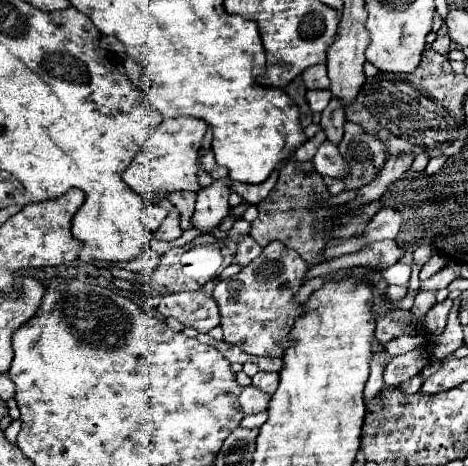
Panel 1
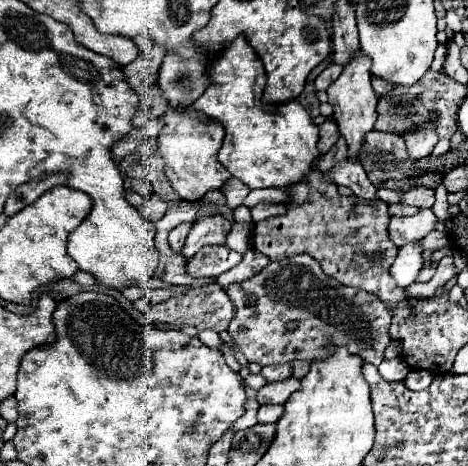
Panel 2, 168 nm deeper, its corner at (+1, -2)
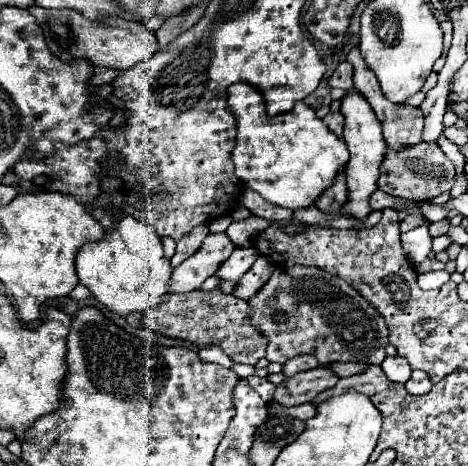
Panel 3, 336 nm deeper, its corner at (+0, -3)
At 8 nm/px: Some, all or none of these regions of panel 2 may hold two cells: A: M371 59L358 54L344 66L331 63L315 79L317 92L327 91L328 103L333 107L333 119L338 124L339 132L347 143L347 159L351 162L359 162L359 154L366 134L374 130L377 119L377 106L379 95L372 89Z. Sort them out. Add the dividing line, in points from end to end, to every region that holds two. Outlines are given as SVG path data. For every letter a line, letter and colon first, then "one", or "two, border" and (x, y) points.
A: two, border (343, 66), (341, 72), (327, 87), (327, 90)

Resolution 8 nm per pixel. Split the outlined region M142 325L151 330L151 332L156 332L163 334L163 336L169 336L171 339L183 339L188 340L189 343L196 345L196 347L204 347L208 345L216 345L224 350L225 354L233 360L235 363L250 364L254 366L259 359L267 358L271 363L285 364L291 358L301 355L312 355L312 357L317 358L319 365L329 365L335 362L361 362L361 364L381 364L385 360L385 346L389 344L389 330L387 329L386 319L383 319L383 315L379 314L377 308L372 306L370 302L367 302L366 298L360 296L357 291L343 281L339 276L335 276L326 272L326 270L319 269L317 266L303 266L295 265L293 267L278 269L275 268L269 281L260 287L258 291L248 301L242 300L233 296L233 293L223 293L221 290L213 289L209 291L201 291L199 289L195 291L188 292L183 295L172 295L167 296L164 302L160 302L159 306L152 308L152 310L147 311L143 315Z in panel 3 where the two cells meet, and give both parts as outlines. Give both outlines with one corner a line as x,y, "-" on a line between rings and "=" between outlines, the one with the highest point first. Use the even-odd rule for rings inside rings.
317,266
275,268
269,281
248,298
248,317
252,329
256,329
264,339
264,357
271,363
283,365
289,359
301,355
312,355
317,358
319,365
324,366
335,362
381,364
385,360
385,346
389,344
386,319
353,286
=
197,289
183,295
167,296
164,302
159,303
159,306
152,308
152,310
147,311
143,315
142,325
151,330
151,332
169,336
171,339
188,340
189,343
191,342
196,347
207,347
212,344
219,346
230,360
233,360
235,363
254,366
259,359
264,358
265,341
260,337
260,333
251,327
248,317
248,301
233,296
233,293
223,293
218,289
213,289
210,292

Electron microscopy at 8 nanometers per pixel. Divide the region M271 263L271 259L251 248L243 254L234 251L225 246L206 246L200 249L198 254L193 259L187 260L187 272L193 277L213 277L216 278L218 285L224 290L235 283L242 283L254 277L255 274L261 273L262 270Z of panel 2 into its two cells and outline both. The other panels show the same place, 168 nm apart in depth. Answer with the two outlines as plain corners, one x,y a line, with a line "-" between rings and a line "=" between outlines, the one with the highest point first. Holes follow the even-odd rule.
206,246
200,249
193,259
187,260
187,272
193,277
213,277
218,278
222,273
230,271
242,261
243,254
225,246
=
251,248
243,253
242,261
238,265
230,269
230,271
222,273
216,278
216,281
225,290
230,285
251,279
255,274
261,273
270,263
271,259
267,255

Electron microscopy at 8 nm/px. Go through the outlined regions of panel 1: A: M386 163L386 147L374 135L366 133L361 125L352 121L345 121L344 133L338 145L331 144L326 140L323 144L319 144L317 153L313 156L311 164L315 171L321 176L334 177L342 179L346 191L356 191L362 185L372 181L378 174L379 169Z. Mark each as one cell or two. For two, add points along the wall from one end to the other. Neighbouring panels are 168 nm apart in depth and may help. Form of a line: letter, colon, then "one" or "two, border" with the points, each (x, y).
A: two, border (336, 145), (340, 156), (347, 166), (347, 171), (342, 177), (343, 179)

